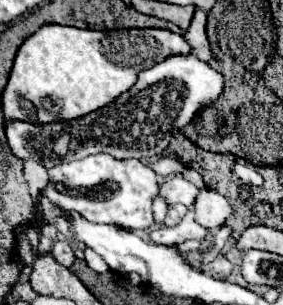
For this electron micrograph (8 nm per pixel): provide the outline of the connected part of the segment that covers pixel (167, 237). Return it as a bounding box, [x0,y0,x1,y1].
[150,210,208,246]

